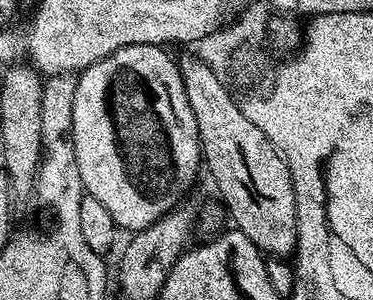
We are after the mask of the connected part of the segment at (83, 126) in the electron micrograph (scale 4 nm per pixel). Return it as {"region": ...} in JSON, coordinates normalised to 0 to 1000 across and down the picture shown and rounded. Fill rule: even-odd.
{"region":[[[408,143],[311,163],[311,177],[257,203],[206,253],[204,323],[193,337],[185,460],[228,647],[257,657],[300,710],[308,760],[340,757],[349,777],[381,770],[480,687],[488,647],[517,617],[544,540],[525,390],[515,350],[504,350],[475,207],[456,200],[445,170],[453,167]]]}

